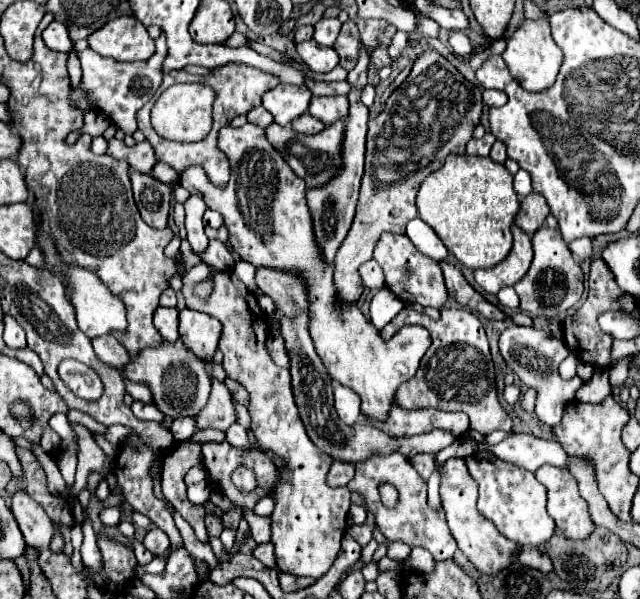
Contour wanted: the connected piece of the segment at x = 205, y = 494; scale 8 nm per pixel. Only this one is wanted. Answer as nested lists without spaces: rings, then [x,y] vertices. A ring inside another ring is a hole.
[[[202,481],[202,483],[196,483],[196,485],[190,485],[188,487],[188,497],[192,503],[198,503],[198,505],[204,505],[208,499],[210,499],[210,483],[208,481]]]

